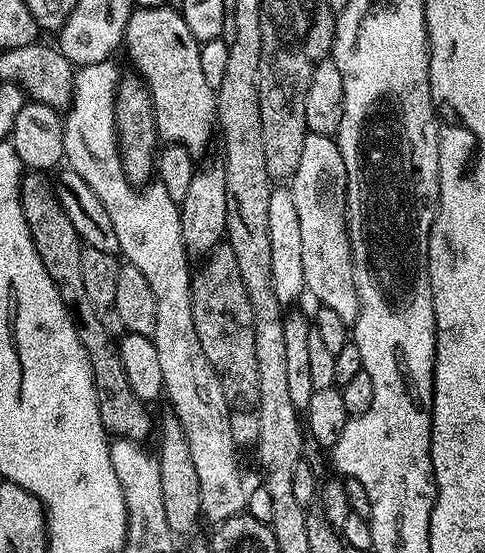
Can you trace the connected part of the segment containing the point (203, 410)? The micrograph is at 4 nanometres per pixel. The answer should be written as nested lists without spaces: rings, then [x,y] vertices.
[[[114,59],[84,64],[75,68],[75,85],[71,102],[63,116],[63,158],[68,169],[75,171],[85,180],[89,189],[97,194],[105,206],[106,213],[117,234],[119,252],[128,264],[137,266],[141,274],[149,281],[153,289],[153,298],[157,298],[157,330],[151,340],[157,346],[161,365],[161,378],[165,400],[171,403],[170,411],[181,422],[181,430],[185,430],[185,439],[189,442],[189,455],[193,458],[193,466],[197,470],[197,483],[201,486],[202,519],[211,520],[212,525],[219,524],[225,518],[240,515],[246,509],[252,488],[257,484],[251,476],[243,476],[239,462],[235,458],[237,445],[233,442],[233,434],[229,434],[229,410],[225,402],[225,394],[221,390],[219,376],[215,368],[205,358],[205,350],[201,350],[201,338],[197,338],[197,330],[193,326],[193,306],[191,305],[191,277],[193,267],[187,259],[189,253],[181,234],[181,218],[179,204],[165,191],[165,186],[158,182],[146,186],[132,184],[123,169],[123,158],[119,152],[119,131],[115,128],[115,99],[119,90],[121,71]]]

